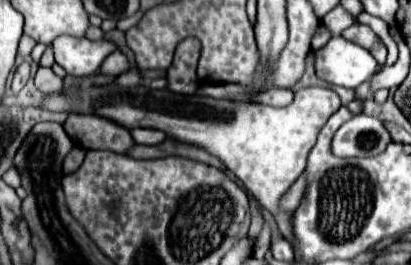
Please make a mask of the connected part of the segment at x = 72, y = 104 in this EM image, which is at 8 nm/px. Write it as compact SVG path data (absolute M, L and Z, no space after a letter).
M110 83L102 87L64 87L60 93L44 95L38 107L48 111L106 117L130 131L136 127L158 129L178 141L204 147L226 163L226 167L254 193L262 207L270 211L284 239L294 243L294 213L282 211L280 199L304 171L308 153L314 147L316 137L328 117L340 109L340 99L332 89L306 87L294 93L294 101L288 107L270 107L260 103L234 103L202 95L188 97L168 89L152 89L148 83L136 87Z

